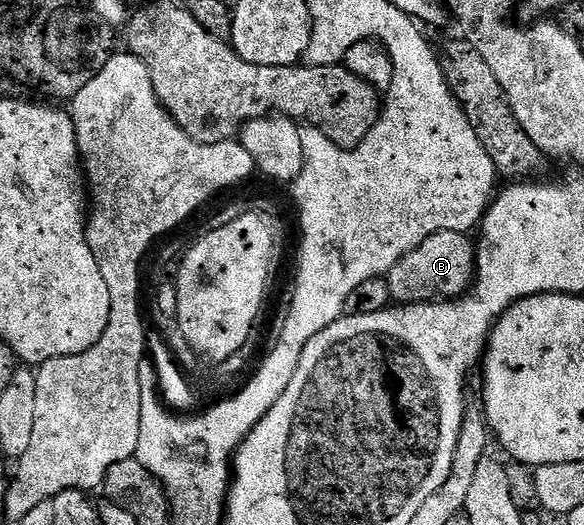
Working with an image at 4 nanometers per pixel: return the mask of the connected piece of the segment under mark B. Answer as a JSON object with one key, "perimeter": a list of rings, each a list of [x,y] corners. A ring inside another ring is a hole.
{"perimeter":[[[436,232],[427,242],[419,242],[415,250],[403,254],[387,277],[390,301],[404,306],[464,297],[475,279],[475,244],[469,239],[463,232]]]}

